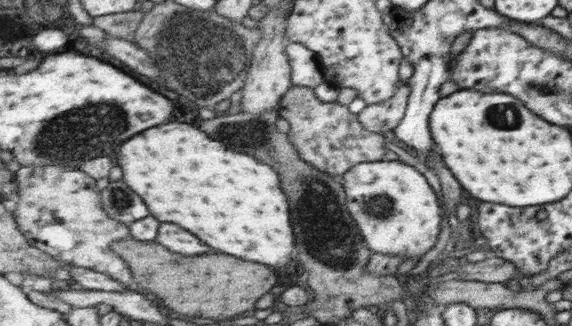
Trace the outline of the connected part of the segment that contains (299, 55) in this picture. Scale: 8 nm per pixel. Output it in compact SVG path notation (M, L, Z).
M289 41L286 51L291 61L292 85L317 88L326 82L323 70L315 66L315 54L304 44Z

